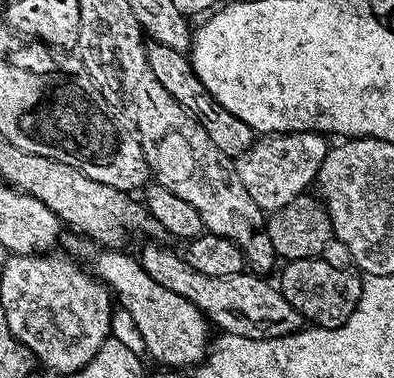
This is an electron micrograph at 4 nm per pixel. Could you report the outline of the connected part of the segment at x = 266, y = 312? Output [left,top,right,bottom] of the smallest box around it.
[138,241,306,340]

